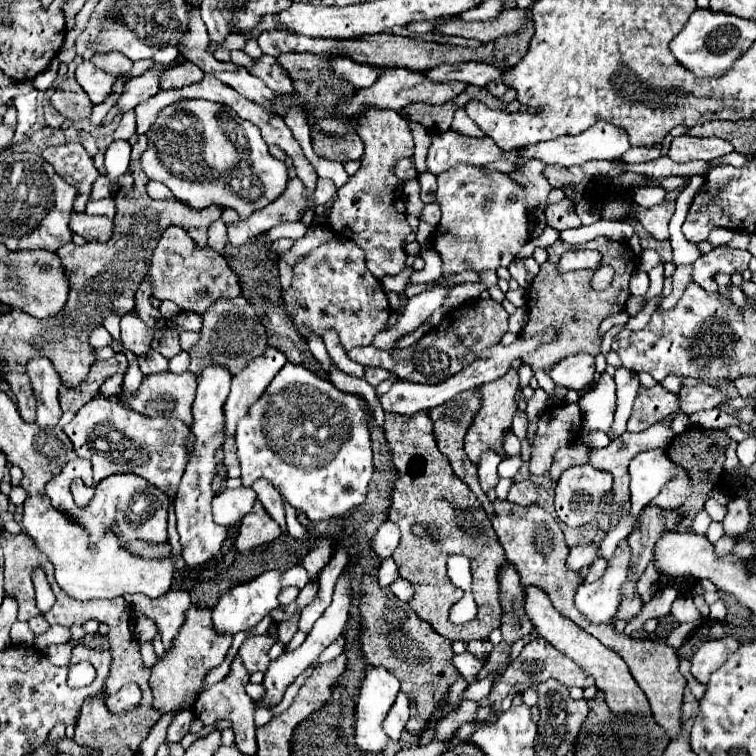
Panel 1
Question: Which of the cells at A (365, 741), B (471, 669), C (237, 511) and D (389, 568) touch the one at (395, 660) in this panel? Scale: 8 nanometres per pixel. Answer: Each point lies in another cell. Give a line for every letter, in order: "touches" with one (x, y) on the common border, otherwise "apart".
A: touches (390, 672)
B: touches (455, 666)
C: apart
D: touches (380, 585)

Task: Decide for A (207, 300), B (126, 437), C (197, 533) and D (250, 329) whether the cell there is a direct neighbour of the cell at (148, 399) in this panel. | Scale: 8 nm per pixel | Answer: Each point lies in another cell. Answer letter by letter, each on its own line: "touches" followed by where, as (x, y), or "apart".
A: apart
B: touches (157, 416)
C: touches (192, 402)
D: touches (193, 374)

